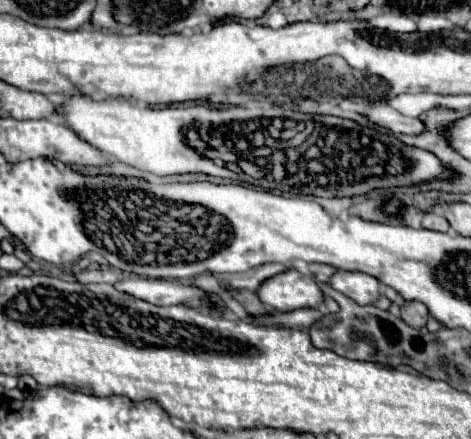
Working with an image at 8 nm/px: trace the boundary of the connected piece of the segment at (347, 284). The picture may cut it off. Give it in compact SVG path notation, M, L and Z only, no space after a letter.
M338 271L332 277L330 285L360 305L374 305L380 297L380 281L366 273Z

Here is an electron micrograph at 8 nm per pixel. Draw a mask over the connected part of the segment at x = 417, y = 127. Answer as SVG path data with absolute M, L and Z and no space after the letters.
M376 103L374 107L370 107L368 111L364 111L364 115L378 127L392 131L394 135L398 133L408 133L408 135L418 135L424 131L424 125L416 119L416 117L406 117L402 113L398 113L396 109L392 109L386 103Z

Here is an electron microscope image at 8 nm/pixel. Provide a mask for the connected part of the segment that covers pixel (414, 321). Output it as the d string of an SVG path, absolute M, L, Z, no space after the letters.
M406 301L402 305L402 319L414 329L424 327L428 317L430 317L428 307L424 307L424 303L420 303L420 301Z

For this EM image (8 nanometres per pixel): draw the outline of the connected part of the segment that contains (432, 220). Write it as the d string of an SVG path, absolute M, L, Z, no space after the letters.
M426 211L424 217L422 217L422 227L424 229L434 229L434 231L448 231L450 225L448 221L440 215L440 213L434 213L434 211Z

